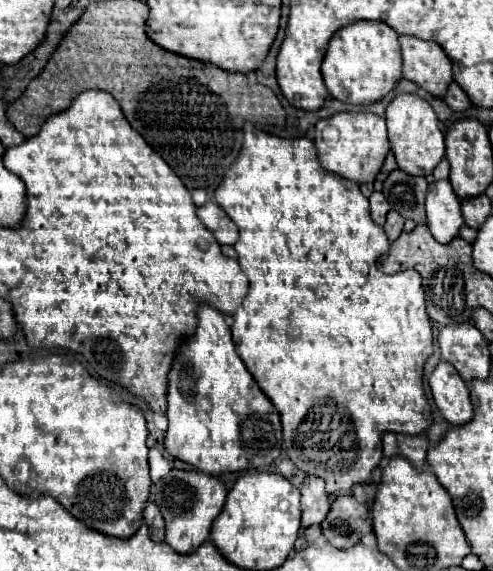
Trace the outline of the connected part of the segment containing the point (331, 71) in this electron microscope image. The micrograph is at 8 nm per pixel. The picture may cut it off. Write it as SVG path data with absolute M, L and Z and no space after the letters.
M356 20L340 28L328 42L322 76L332 98L352 104L368 104L384 98L402 76L398 32L384 22L372 20Z

